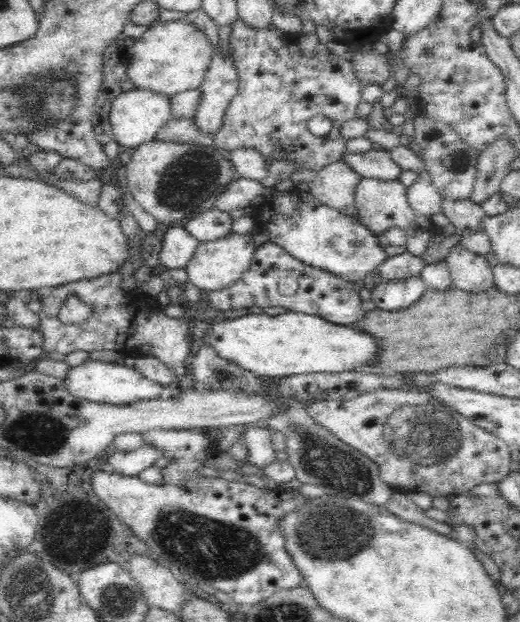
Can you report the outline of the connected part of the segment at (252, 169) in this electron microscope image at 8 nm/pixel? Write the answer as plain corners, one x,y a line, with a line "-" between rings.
236,148
229,152
231,166
238,177
255,180
262,184
268,173
269,160
253,148

